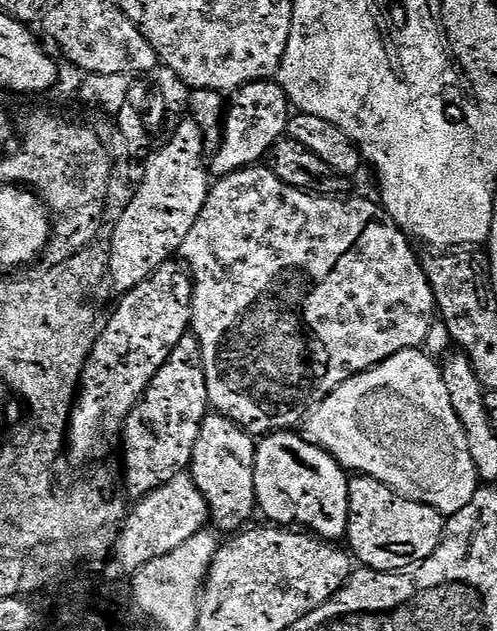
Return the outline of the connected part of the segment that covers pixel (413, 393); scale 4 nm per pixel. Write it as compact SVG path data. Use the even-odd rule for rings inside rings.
M422 348L406 349L389 359L385 359L380 365L374 365L371 369L366 369L364 373L353 375L348 381L336 387L333 392L327 394L325 400L316 403L302 422L302 425L304 425L303 429L301 428L301 433L308 441L323 448L342 469L347 470L348 474L372 477L405 499L428 505L438 509L444 515L450 515L461 511L461 507L465 507L465 503L469 503L469 499L473 499L473 495L481 488L481 478L471 459L467 436L461 427L461 419L457 419L457 411L453 411L453 403L449 399L449 391L445 391L442 368L437 364L437 361L435 365L434 359L426 357L423 352Z

